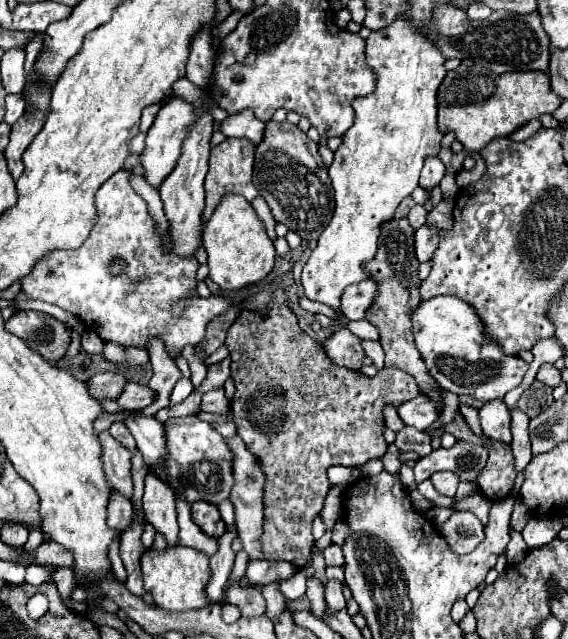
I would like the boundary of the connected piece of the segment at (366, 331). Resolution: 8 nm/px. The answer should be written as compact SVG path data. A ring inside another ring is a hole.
M366 319L348 323L348 329L350 329L352 333L360 333L362 339L374 339L374 341L380 339L380 331L378 331L370 321L366 321Z

